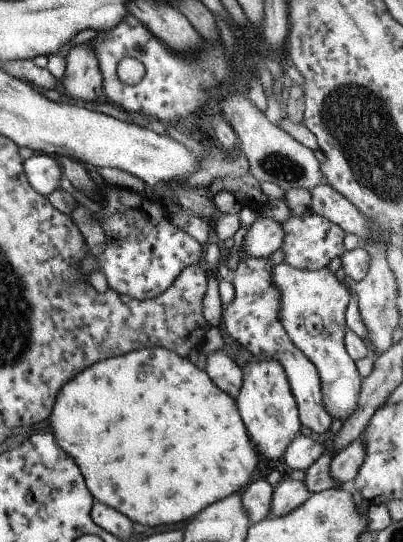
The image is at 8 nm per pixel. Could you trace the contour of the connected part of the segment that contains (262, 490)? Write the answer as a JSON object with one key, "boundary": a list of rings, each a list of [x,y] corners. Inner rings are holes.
{"boundary":[[[257,479],[240,494],[241,504],[251,524],[258,523],[268,516],[273,491],[274,487],[271,487],[265,479]]]}

